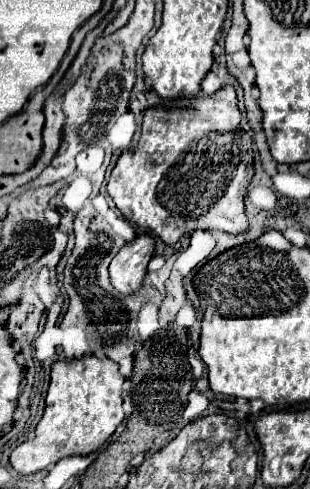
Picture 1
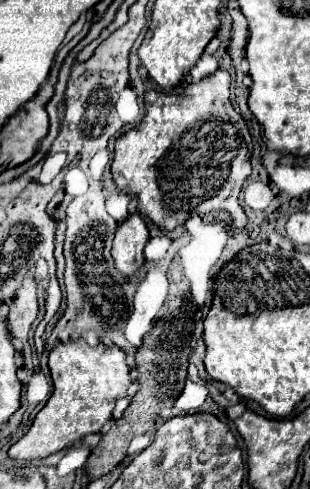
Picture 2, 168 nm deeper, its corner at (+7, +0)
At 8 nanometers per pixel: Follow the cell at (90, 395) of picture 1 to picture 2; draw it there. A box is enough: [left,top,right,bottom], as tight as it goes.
[8,338,130,462]

